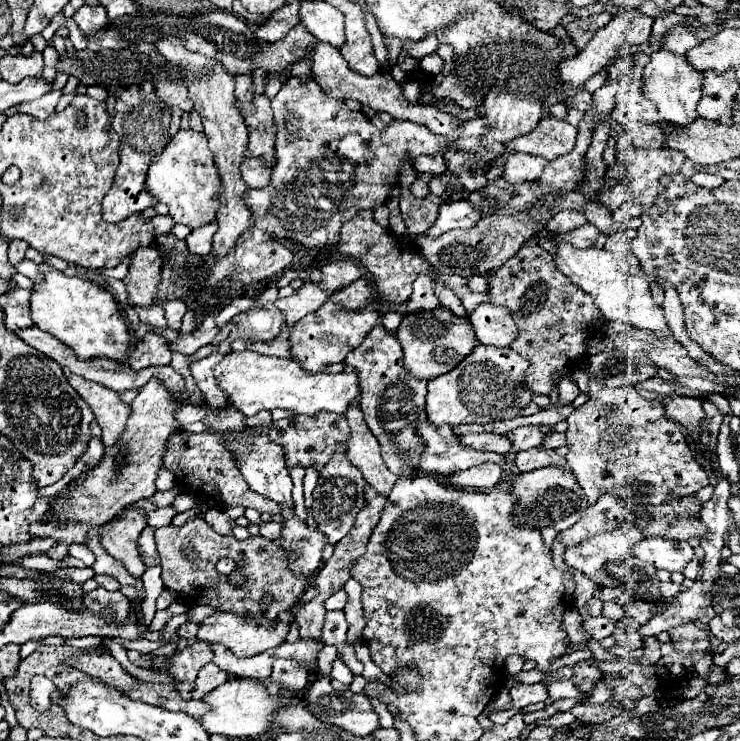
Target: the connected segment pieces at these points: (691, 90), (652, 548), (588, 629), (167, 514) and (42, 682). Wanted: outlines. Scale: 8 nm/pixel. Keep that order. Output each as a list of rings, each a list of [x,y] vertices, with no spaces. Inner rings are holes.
[[[658,50],[650,56],[650,64],[644,68],[644,94],[656,104],[662,120],[674,126],[690,126],[698,118],[696,106],[702,96],[702,78],[702,70],[692,70],[688,62],[684,62],[684,54],[678,56],[668,50]]]
[[[658,536],[644,538],[636,546],[636,552],[638,552],[638,558],[668,572],[682,572],[690,562],[690,558],[694,556],[694,550],[688,542],[666,540]]]
[[[598,616],[598,618],[586,620],[586,622],[582,624],[582,630],[584,630],[584,634],[586,634],[588,638],[600,640],[600,638],[606,638],[606,636],[610,636],[610,634],[614,632],[614,622],[608,620],[608,618]]]
[[[170,504],[168,508],[164,506],[164,508],[158,508],[158,510],[154,510],[154,512],[150,512],[148,514],[148,524],[150,526],[154,526],[154,528],[160,528],[160,526],[168,526],[168,524],[172,524],[172,518],[176,516],[178,512],[176,512],[176,508]]]
[[[34,676],[30,684],[30,706],[38,712],[46,712],[50,708],[50,694],[56,686],[46,676]]]

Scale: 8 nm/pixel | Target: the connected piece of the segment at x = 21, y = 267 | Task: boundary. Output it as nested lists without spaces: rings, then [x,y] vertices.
[[[23,259],[22,262],[16,266],[16,269],[22,275],[30,278],[30,280],[34,280],[36,274],[38,274],[38,266],[36,266],[34,262],[30,262],[28,259]]]

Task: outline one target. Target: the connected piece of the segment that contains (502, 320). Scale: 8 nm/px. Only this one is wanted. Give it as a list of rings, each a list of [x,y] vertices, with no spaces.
[[[488,302],[480,304],[474,312],[470,312],[470,322],[480,344],[504,348],[510,346],[518,334],[518,328],[504,306],[494,306]]]

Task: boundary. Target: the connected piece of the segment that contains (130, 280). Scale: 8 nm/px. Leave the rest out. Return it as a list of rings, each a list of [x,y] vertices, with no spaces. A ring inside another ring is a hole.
[[[154,246],[138,248],[130,258],[130,270],[124,278],[130,306],[150,306],[160,284],[162,258]]]

